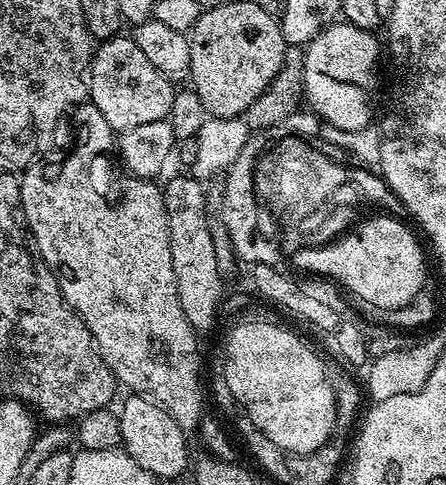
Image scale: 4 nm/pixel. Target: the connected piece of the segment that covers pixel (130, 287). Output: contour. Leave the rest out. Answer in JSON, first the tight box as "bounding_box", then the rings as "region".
{"bounding_box":[21,102,205,434],"region":[[[86,102],[77,105],[71,113],[73,120],[73,145],[69,152],[62,156],[57,156],[54,160],[41,158],[24,169],[21,181],[21,208],[25,211],[25,218],[29,235],[36,247],[37,255],[53,271],[57,277],[57,284],[61,288],[61,293],[70,308],[80,316],[81,321],[87,326],[89,333],[93,335],[93,340],[97,344],[99,354],[103,362],[111,369],[113,376],[117,379],[118,385],[125,384],[130,389],[130,393],[147,396],[155,404],[161,405],[175,422],[181,431],[186,434],[196,433],[201,427],[205,408],[205,396],[201,393],[201,352],[197,349],[198,333],[187,322],[187,314],[183,314],[183,306],[179,302],[177,293],[177,283],[175,282],[175,270],[171,266],[171,234],[169,233],[169,219],[167,218],[167,206],[165,205],[165,193],[160,187],[156,188],[153,180],[144,180],[138,176],[131,176],[119,163],[119,156],[115,149],[119,140],[113,131],[113,127],[99,114],[99,110],[92,104]]]}

